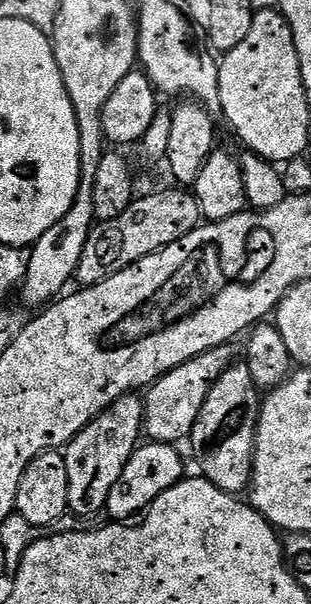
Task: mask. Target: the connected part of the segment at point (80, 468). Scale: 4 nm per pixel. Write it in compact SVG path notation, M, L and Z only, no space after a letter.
M139 393L123 395L113 405L109 405L73 441L67 444L63 460L69 473L70 514L82 517L94 517L99 511L107 509L109 493L113 493L113 485L121 473L125 473L125 465L129 465L129 457L141 446L145 435L143 418L147 404Z

